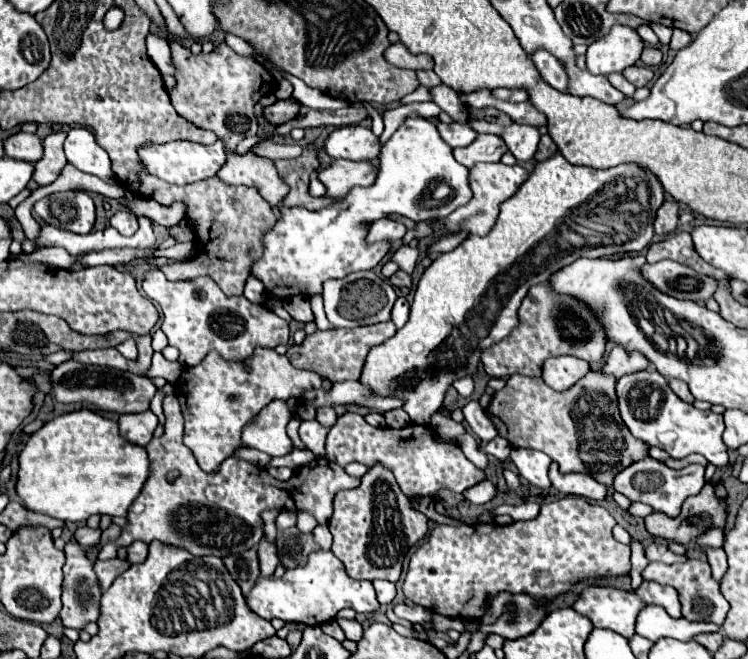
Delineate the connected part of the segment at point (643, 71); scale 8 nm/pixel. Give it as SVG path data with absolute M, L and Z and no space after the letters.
M629 66L629 68L623 72L623 76L625 76L635 88L641 88L641 86L647 86L647 84L651 82L653 72L651 72L651 68L647 68L647 66Z

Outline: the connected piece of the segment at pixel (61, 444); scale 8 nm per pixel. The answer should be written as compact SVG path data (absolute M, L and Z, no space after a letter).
M81 408L49 420L41 430L31 434L19 454L17 494L33 512L47 514L63 522L83 522L93 514L127 516L129 504L137 498L149 478L149 458L143 446L131 444L119 436L119 424L89 408Z

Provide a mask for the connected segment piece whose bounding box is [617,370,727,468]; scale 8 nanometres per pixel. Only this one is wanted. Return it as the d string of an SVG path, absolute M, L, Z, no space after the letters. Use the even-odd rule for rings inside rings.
M641 370L637 374L623 376L617 382L619 410L629 432L643 440L647 446L659 446L669 452L671 458L685 458L689 454L703 454L713 466L727 464L727 448L721 440L723 416L711 410L697 410L693 404L683 402L669 388L667 380L655 370ZM659 406L659 410L657 410Z

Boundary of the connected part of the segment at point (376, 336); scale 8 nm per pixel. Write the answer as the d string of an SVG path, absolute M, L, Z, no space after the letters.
M391 320L373 324L373 326L359 326L359 328L335 328L335 330L327 330L327 332L317 330L315 334L307 336L301 346L291 346L287 350L287 358L291 360L293 366L303 368L303 370L313 370L313 372L329 378L331 382L359 380L369 350L377 344L383 344L391 336L395 336L395 332L397 332L397 326Z

